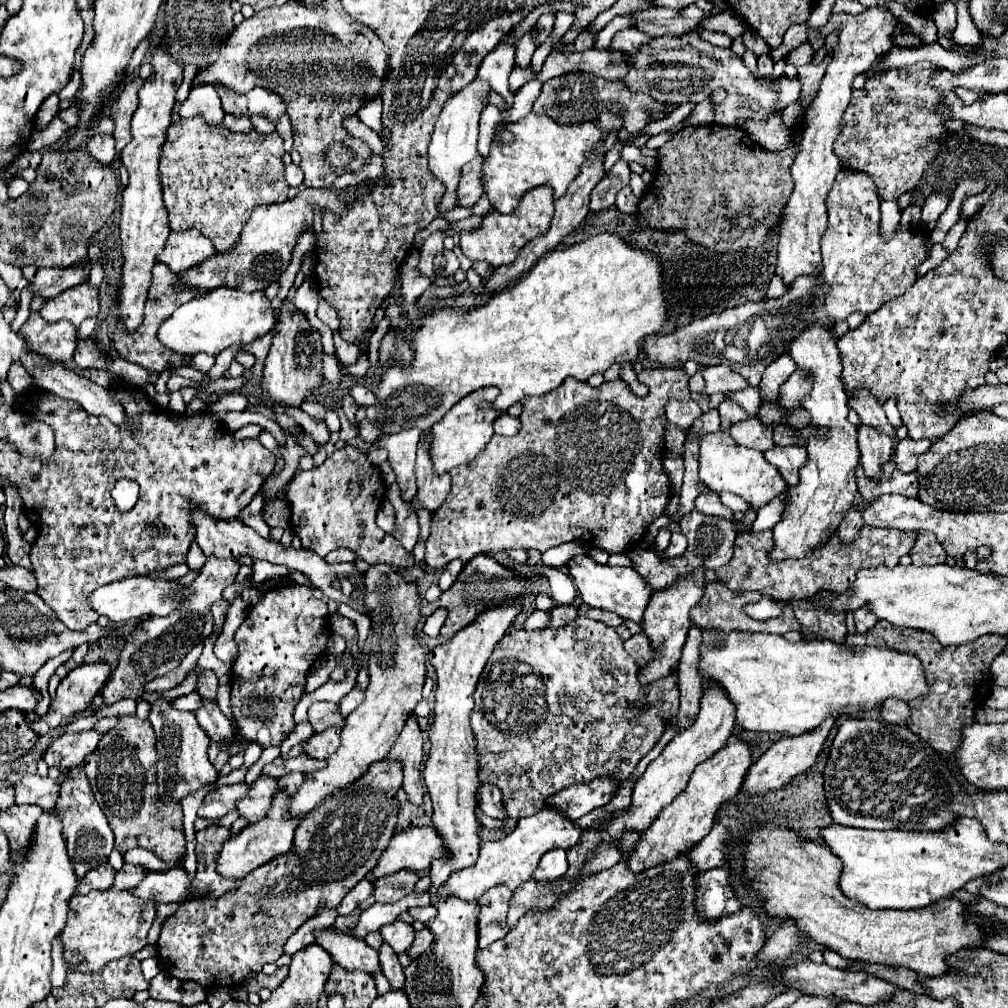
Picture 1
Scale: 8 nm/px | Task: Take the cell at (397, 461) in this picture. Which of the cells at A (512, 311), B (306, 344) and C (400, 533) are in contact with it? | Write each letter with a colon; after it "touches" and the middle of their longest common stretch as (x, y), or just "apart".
A: touches (400, 431)
B: apart
C: touches (407, 502)

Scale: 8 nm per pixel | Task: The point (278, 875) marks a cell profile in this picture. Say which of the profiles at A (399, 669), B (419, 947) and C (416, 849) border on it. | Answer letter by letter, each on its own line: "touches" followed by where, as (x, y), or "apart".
A: touches (344, 787)
B: apart
C: touches (382, 853)

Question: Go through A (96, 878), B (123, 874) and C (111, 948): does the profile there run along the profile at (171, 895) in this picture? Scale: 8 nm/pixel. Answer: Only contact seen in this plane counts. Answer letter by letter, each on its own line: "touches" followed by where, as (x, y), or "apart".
A: apart
B: touches (140, 881)
C: touches (142, 897)

